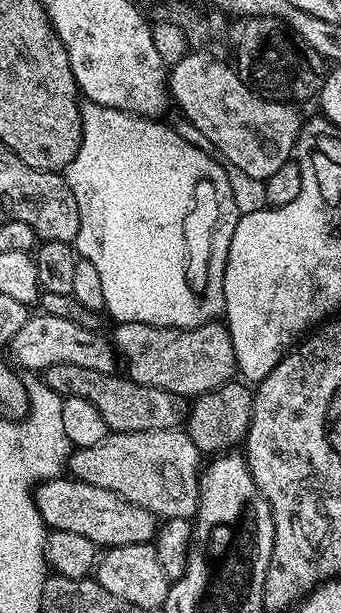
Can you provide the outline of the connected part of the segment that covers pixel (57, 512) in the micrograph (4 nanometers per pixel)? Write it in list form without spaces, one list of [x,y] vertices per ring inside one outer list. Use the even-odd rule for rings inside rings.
[[[73,478],[44,480],[33,489],[32,495],[47,529],[80,534],[80,538],[84,538],[91,545],[102,544],[106,548],[116,548],[116,530],[126,528],[120,526],[120,522],[130,520],[128,510],[134,505],[132,501],[120,498],[114,492]]]

